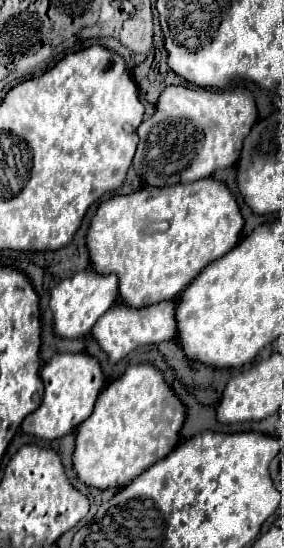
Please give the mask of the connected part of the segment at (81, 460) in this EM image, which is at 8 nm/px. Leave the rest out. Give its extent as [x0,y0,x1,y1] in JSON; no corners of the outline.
[73,363,185,489]

